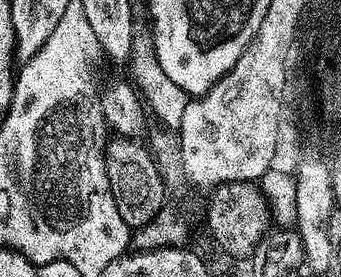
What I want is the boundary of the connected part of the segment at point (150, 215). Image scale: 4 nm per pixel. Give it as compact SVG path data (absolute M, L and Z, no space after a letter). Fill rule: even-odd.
M117 135L104 144L104 169L107 171L108 186L111 187L120 218L133 231L146 226L162 212L167 194L167 186L159 175L152 153L144 142L139 142L136 138Z

